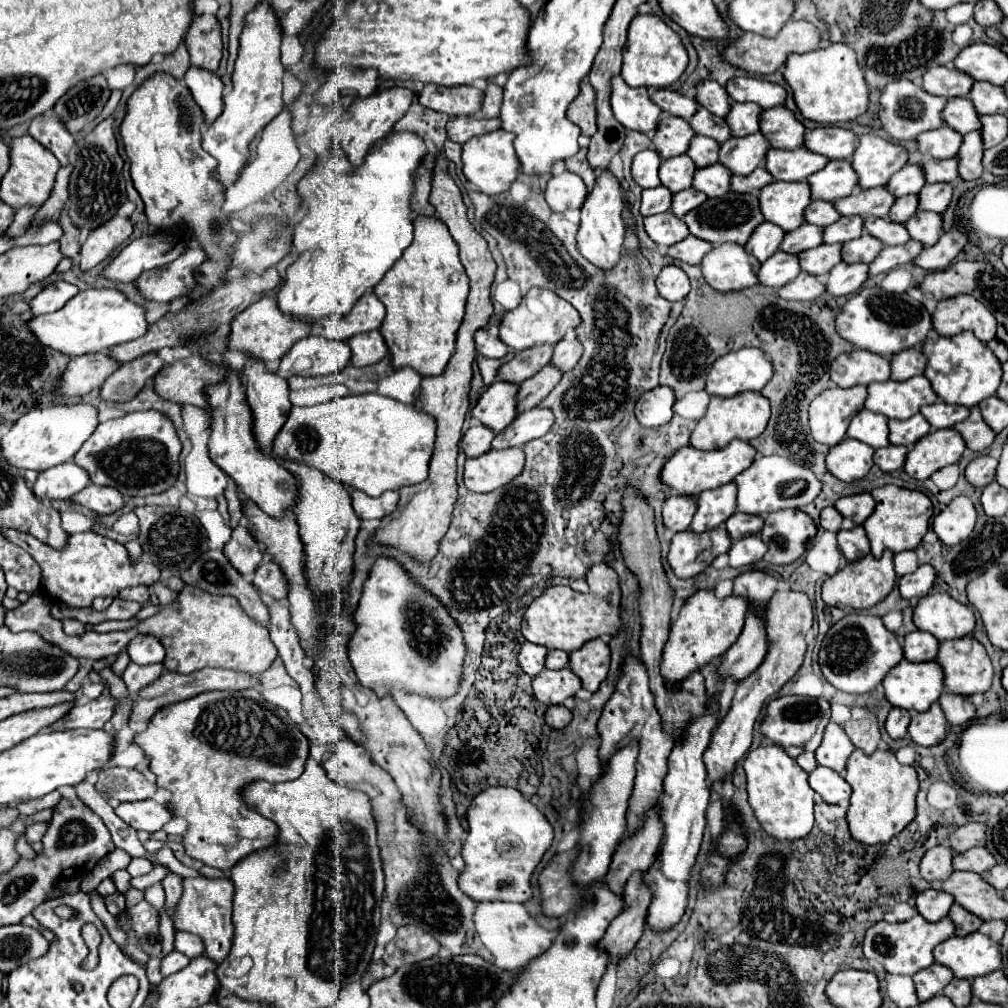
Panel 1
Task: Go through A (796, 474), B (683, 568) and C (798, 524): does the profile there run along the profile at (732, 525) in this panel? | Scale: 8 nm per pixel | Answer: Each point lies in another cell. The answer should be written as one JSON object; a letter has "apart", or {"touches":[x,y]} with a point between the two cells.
{"A":{"touches":[750,514]},"B":{"touches":[727,533]},"C":{"touches":[761,527]}}

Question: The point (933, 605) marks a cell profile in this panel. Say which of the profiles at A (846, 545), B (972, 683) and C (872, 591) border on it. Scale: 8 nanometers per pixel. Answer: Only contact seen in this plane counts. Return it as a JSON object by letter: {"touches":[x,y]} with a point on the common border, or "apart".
{"A":"apart","B":{"touches":[956,638]},"C":"apart"}

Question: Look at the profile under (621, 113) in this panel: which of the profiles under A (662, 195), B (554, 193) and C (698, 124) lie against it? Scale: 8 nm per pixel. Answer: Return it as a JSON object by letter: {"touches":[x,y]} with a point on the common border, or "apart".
{"A":"apart","B":"apart","C":"apart"}

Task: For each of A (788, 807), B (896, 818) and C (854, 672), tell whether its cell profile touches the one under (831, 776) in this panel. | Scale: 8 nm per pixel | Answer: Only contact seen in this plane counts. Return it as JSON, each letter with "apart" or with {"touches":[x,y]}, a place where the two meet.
{"A":{"touches":[809,784]},"B":{"touches":[850,787]},"C":"apart"}

